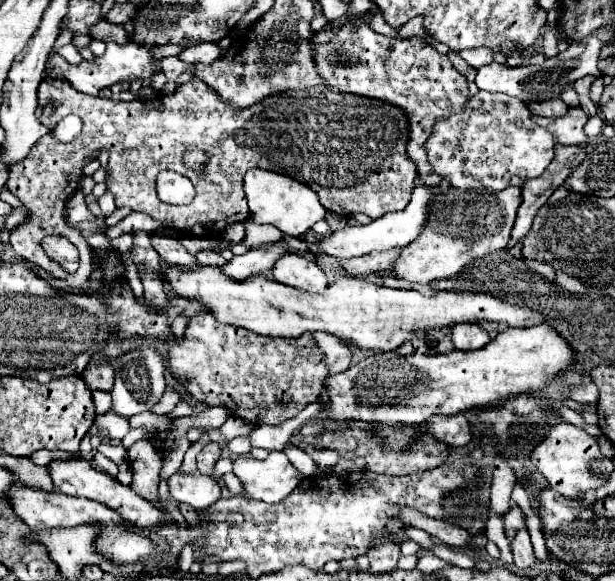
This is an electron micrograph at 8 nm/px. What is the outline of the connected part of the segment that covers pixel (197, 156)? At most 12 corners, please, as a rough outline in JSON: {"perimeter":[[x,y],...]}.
{"perimeter":[[189,151],[183,155],[187,169],[203,171],[209,155],[201,151]]}

